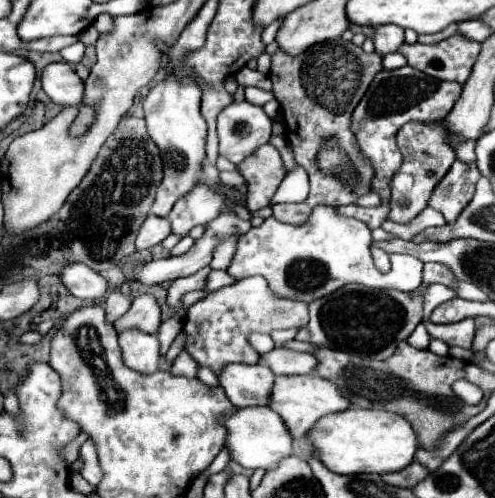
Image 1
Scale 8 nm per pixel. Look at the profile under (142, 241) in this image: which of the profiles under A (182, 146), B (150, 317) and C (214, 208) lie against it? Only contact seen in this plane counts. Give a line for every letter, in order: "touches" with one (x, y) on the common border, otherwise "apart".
A: touches (158, 215)
B: apart
C: touches (170, 224)

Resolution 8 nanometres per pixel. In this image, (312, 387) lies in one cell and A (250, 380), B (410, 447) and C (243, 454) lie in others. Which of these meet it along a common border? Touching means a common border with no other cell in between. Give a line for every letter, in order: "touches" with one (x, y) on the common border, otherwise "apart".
A: touches (270, 391)
B: touches (326, 415)
C: touches (282, 422)

